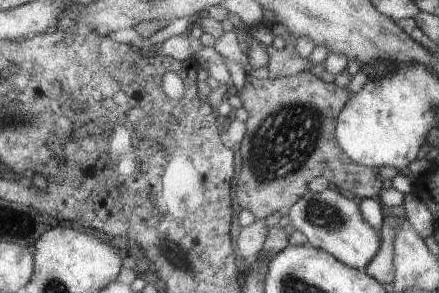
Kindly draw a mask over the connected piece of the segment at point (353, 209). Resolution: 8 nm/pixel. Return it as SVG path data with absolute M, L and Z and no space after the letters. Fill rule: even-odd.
M331 188L320 193L310 190L290 208L287 215L291 220L290 229L299 230L313 246L353 268L367 268L381 248L380 232L362 215L360 204Z

